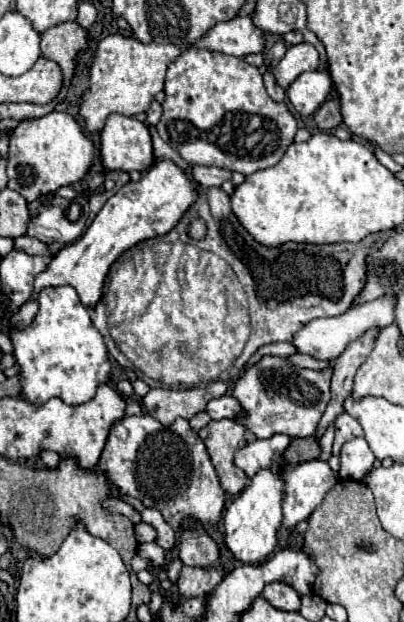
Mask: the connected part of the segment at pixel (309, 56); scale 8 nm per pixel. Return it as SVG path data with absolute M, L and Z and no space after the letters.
M309 43L291 45L285 57L275 67L275 79L279 87L289 87L301 73L319 69L319 51Z

